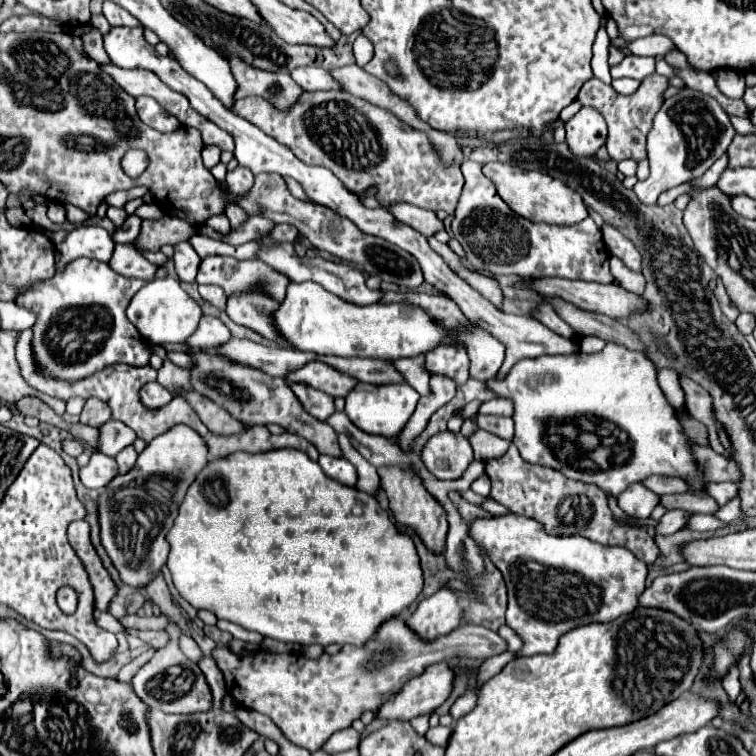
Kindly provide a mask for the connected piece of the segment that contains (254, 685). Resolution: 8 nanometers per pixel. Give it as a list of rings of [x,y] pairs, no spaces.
[[[401,616],[389,618],[379,632],[363,646],[343,646],[335,656],[321,654],[317,660],[299,654],[255,652],[251,656],[235,654],[227,646],[215,648],[213,658],[223,672],[227,692],[235,704],[267,714],[287,740],[317,752],[331,734],[349,728],[365,710],[377,712],[411,678],[423,674],[429,664],[449,658],[475,660],[503,652],[503,640],[493,630],[467,624],[435,640],[419,638]]]

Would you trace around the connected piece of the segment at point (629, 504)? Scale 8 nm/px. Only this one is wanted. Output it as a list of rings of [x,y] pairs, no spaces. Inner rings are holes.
[[[635,484],[635,486],[629,486],[623,494],[619,494],[617,498],[617,504],[619,508],[631,516],[631,518],[647,518],[651,514],[651,510],[657,506],[659,502],[659,496],[655,492],[651,492],[649,488],[645,488],[643,484]]]

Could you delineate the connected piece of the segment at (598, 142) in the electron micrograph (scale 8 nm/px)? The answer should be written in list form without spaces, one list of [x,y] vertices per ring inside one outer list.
[[[581,108],[567,124],[567,146],[577,156],[595,156],[607,140],[607,124],[597,110]]]

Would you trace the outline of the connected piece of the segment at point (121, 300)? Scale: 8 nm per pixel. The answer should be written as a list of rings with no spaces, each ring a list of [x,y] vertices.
[[[77,258],[75,262],[71,262],[71,266],[67,266],[67,270],[63,270],[63,274],[55,274],[51,280],[43,282],[43,286],[37,286],[37,290],[21,294],[17,304],[37,314],[33,334],[35,334],[35,358],[39,358],[39,370],[43,370],[43,374],[51,374],[53,378],[75,382],[115,362],[145,366],[153,356],[153,346],[145,336],[141,336],[141,332],[135,326],[131,326],[125,314],[131,298],[145,284],[147,280],[135,280],[115,274],[115,270],[111,270],[111,266],[107,266],[105,262],[93,258]]]

